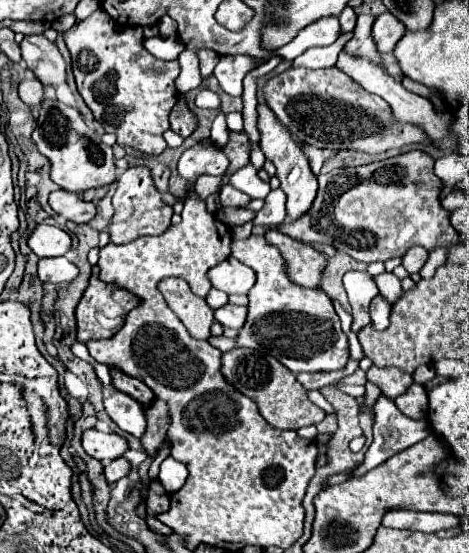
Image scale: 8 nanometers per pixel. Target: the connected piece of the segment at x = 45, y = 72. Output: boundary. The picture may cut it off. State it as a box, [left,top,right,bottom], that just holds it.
[21,34,65,86]

